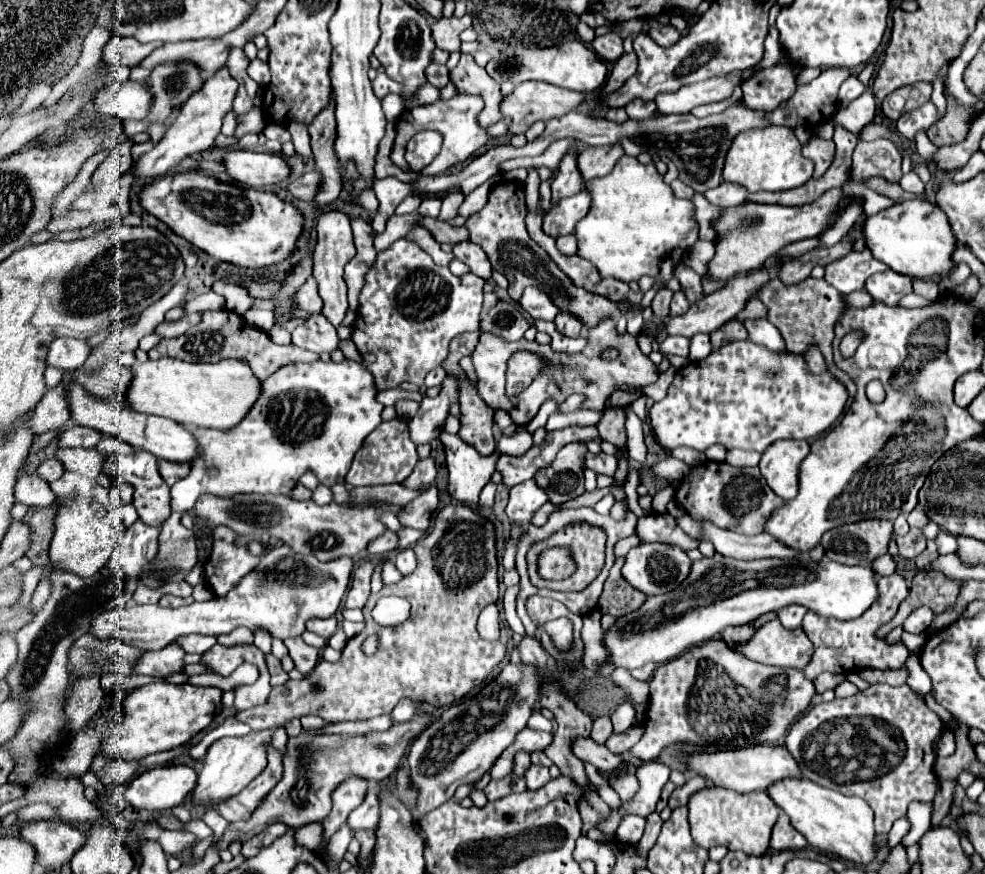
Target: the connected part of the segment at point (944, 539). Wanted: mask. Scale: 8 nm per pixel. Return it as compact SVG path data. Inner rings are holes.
M944 530L939 531L939 535L936 539L936 544L940 555L956 553L957 551L956 537L945 532Z

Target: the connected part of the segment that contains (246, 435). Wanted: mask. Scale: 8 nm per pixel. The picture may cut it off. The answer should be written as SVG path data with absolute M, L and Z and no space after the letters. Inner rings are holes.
M345 359L343 363L291 363L273 373L273 377L261 383L261 393L255 405L249 409L245 419L227 429L193 429L193 437L199 445L199 455L191 461L191 473L171 487L171 509L191 511L201 495L215 495L233 499L243 493L261 495L287 495L299 477L307 471L315 473L319 483L333 487L345 483L345 475L351 467L355 451L361 447L363 439L381 423L383 405L375 401L377 387L373 377L355 361Z

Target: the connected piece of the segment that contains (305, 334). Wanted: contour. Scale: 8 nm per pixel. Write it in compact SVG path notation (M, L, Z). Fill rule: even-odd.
M319 313L293 329L293 343L313 353L333 353L339 349L339 335L337 329Z

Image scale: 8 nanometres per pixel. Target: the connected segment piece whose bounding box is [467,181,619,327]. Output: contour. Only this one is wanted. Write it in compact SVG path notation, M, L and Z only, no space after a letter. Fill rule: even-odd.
M505 181L505 183L495 185L489 193L487 205L481 211L477 211L473 217L467 219L467 229L469 229L471 241L481 245L483 251L487 253L493 269L507 277L509 297L513 301L519 301L523 289L527 285L535 285L539 289L545 289L561 311L569 311L569 313L577 315L587 327L593 327L603 317L617 313L619 307L613 301L609 301L601 295L589 293L581 287L575 287L571 283L571 279L563 271L559 271L559 267L551 261L551 257L527 235L525 217L527 217L527 207L525 207L523 185L517 181Z

